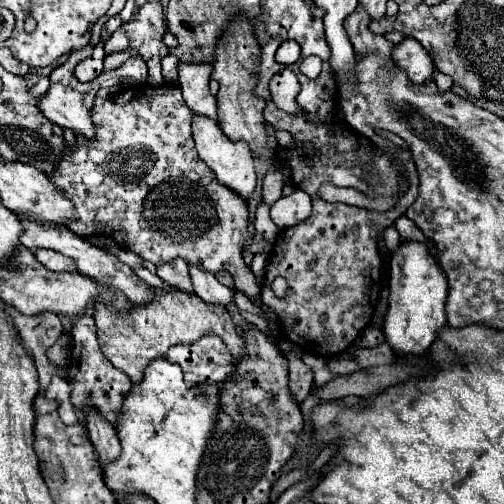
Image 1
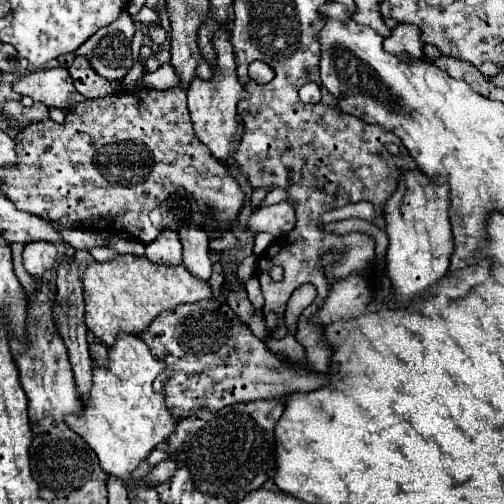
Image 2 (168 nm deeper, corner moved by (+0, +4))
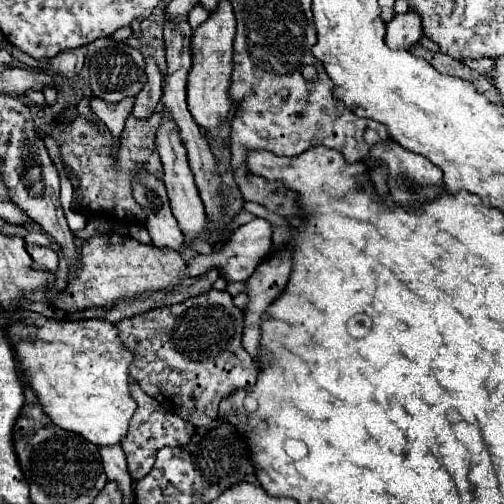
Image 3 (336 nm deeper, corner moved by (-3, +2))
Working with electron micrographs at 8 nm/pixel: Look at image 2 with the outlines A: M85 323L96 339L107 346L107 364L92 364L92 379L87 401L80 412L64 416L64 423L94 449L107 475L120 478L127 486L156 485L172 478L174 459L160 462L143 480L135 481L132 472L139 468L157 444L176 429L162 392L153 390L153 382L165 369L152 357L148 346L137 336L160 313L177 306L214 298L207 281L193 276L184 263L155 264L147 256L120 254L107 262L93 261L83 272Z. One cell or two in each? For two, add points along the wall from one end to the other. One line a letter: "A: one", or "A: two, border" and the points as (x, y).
A: two, border (136, 335), (121, 330), (107, 347)

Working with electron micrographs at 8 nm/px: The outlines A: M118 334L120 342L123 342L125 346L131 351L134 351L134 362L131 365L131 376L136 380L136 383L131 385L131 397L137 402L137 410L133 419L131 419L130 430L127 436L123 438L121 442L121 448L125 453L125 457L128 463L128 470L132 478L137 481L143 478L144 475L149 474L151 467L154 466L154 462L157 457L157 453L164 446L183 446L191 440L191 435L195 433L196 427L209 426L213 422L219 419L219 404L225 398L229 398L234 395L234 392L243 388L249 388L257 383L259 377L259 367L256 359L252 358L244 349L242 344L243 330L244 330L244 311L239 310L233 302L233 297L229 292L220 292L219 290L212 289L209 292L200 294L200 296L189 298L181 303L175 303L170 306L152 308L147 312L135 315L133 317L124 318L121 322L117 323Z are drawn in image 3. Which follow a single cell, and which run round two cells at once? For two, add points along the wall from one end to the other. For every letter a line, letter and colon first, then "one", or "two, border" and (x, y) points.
A: two, border (136, 382), (144, 391), (172, 413), (176, 413), (196, 426)

